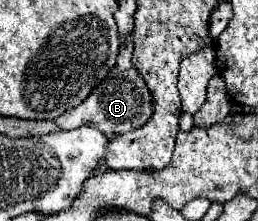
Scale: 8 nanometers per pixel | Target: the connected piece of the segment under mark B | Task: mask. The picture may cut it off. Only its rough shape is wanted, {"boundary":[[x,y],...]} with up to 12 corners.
{"boundary":[[133,33],[115,67],[59,129],[89,125],[109,139],[143,127],[153,95],[133,67]]}

